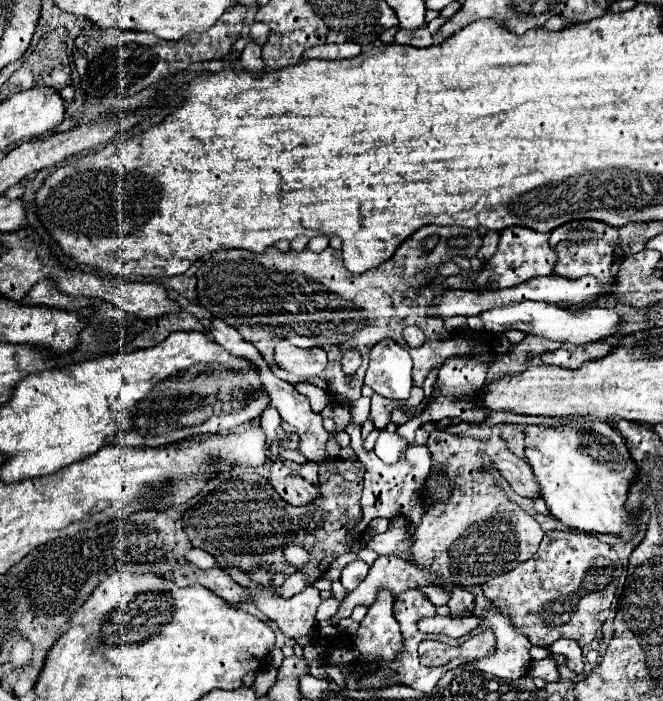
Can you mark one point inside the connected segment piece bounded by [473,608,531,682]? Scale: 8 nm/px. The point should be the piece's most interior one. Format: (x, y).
(510, 661)

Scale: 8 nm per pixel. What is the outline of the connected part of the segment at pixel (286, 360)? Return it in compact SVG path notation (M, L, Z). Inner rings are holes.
M286 340L275 347L275 362L279 368L297 376L319 376L327 366L327 354L321 348L299 348Z

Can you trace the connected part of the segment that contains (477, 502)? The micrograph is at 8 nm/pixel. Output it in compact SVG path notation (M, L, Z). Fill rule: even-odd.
M443 430L429 434L427 448L431 454L431 470L447 476L451 498L445 502L433 502L421 518L421 524L413 530L417 536L413 552L419 566L409 564L407 560L397 560L395 556L379 556L357 590L345 596L331 622L351 616L357 604L369 606L377 588L389 588L389 592L397 596L411 588L429 586L429 580L453 580L461 586L481 586L485 580L509 572L517 564L533 558L541 544L543 530L531 514L521 510L499 488L491 474L493 464L481 446L481 440L469 436L455 436Z

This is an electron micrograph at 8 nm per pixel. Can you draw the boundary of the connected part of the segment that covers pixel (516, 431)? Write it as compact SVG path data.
M507 426L501 428L499 436L507 442L509 452L513 452L515 456L519 456L521 460L525 460L525 430L521 426Z

